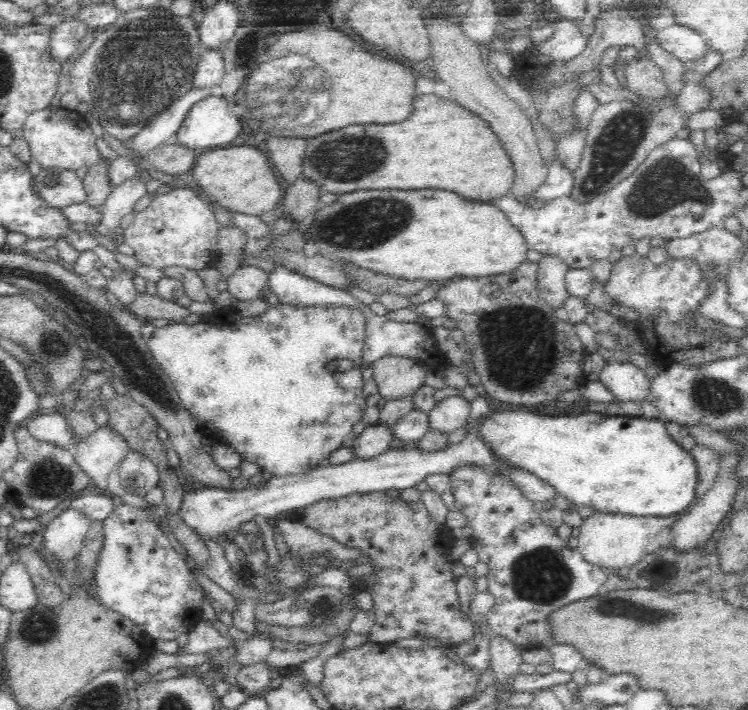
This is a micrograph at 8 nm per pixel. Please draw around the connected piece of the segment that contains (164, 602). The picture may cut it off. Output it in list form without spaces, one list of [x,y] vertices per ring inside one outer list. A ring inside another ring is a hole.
[[[126,503],[119,504],[102,523],[104,544],[96,572],[100,601],[144,628],[155,640],[172,640],[184,632],[188,633],[193,624],[202,620],[200,604],[203,589],[166,534],[154,523],[147,510]]]

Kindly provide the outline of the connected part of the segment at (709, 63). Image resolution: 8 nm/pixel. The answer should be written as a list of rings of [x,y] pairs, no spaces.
[[[707,48],[699,57],[679,59],[680,88],[676,92],[667,87],[660,96],[638,96],[636,100],[619,96],[595,108],[583,130],[583,147],[574,174],[572,196],[582,200],[591,199],[601,192],[612,190],[636,170],[655,146],[676,136],[676,132],[687,126],[687,120],[696,112],[710,107],[715,91],[708,76],[731,56],[726,51]]]

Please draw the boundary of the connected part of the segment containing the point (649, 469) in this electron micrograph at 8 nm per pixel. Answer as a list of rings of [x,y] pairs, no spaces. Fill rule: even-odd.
[[[506,412],[484,419],[480,432],[485,435],[489,446],[505,460],[528,468],[541,480],[549,482],[556,493],[562,494],[579,507],[592,507],[598,512],[670,517],[687,510],[699,496],[699,465],[691,450],[684,450],[672,438],[669,426],[662,418],[627,414],[600,416],[592,412],[550,418],[524,412]]]

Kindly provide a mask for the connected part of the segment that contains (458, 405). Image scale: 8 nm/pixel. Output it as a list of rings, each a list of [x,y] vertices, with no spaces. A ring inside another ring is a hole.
[[[458,391],[440,402],[435,402],[432,410],[429,411],[430,423],[432,428],[450,433],[468,421],[470,412],[470,400]]]

